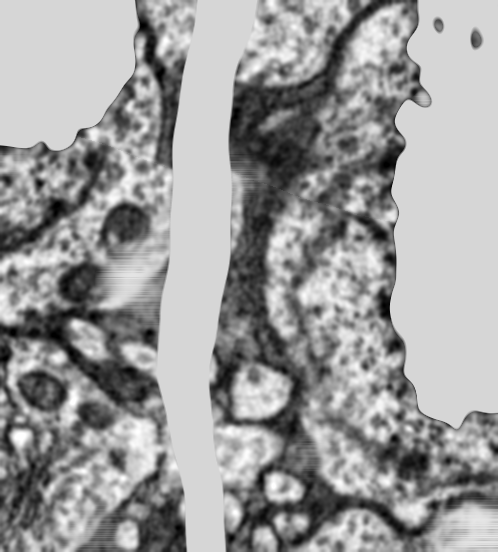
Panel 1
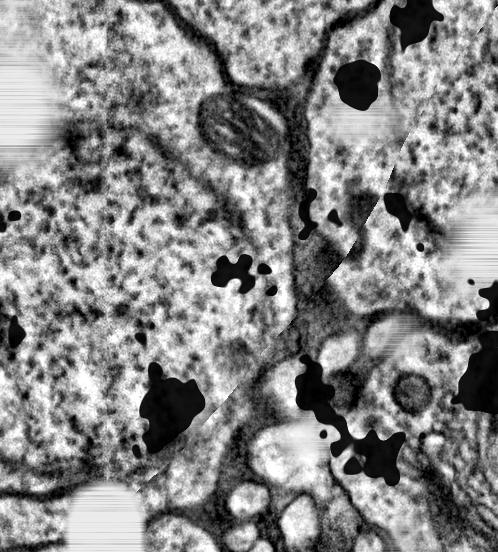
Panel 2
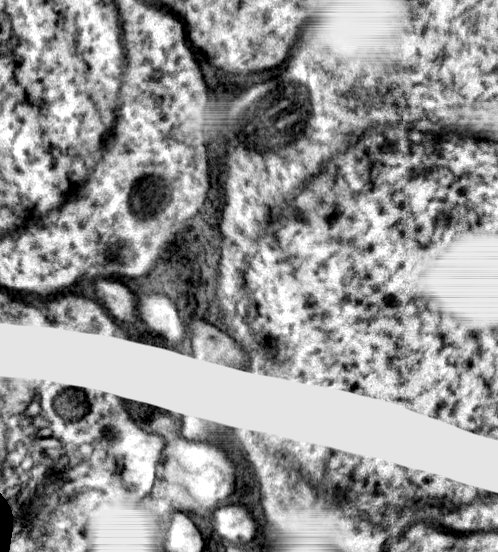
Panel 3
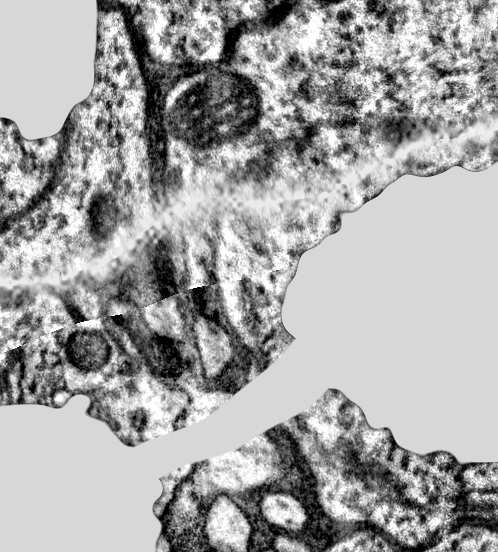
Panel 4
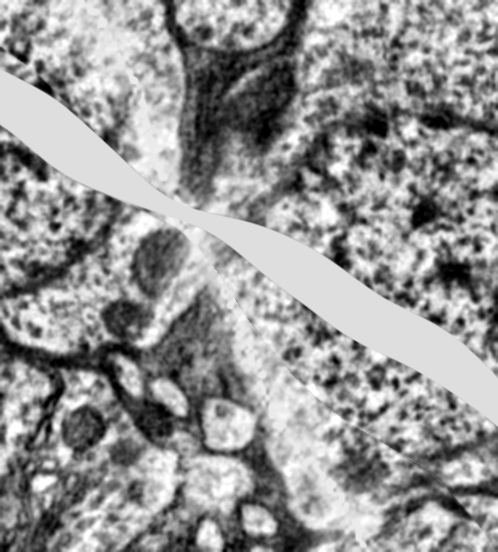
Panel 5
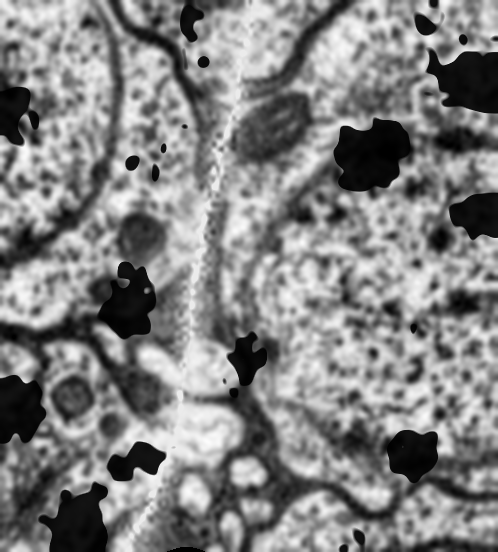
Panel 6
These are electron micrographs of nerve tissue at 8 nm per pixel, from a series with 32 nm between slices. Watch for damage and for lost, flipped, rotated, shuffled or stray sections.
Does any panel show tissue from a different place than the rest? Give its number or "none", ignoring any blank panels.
none

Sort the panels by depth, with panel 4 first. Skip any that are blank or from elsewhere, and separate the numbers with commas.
4, 2, 3, 6, 5, 1

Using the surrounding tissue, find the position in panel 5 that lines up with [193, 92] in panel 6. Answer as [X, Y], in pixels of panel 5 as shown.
[184, 41]

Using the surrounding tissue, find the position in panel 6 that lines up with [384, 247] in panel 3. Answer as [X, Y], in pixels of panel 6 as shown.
[382, 256]

